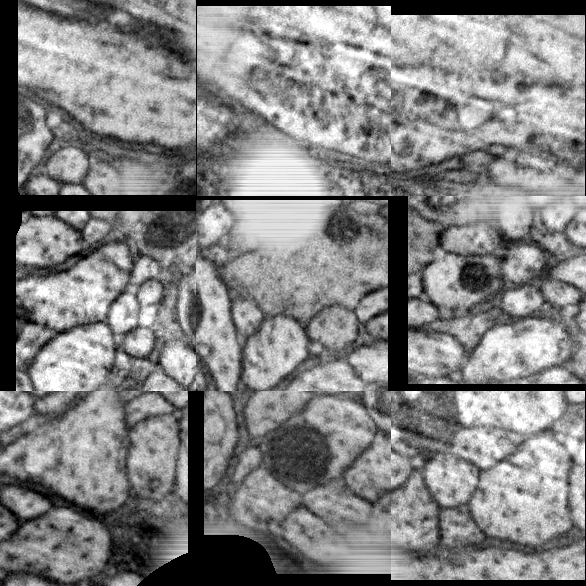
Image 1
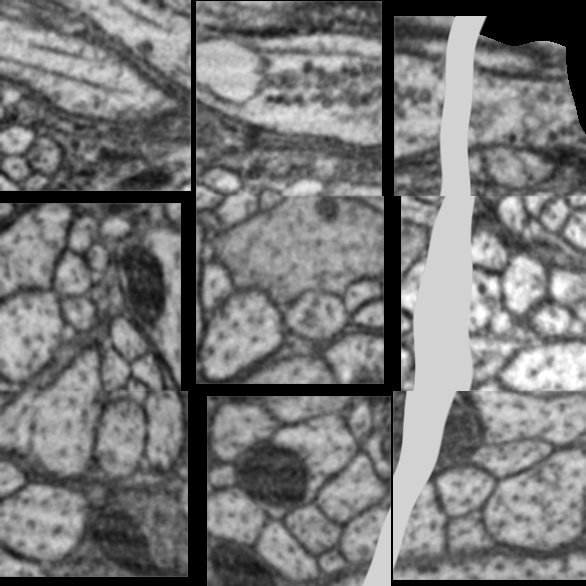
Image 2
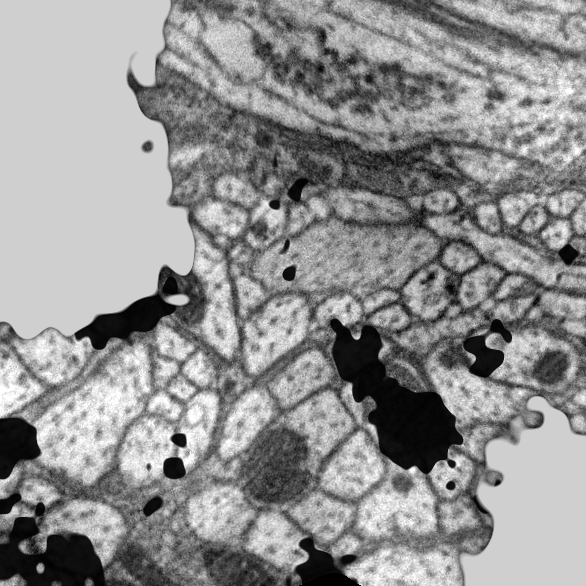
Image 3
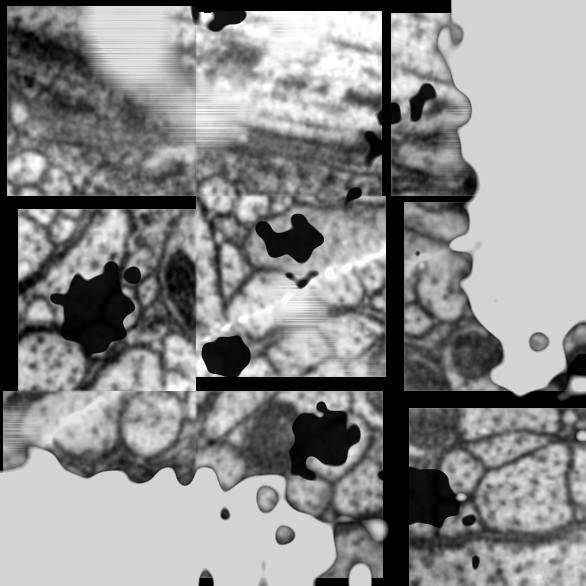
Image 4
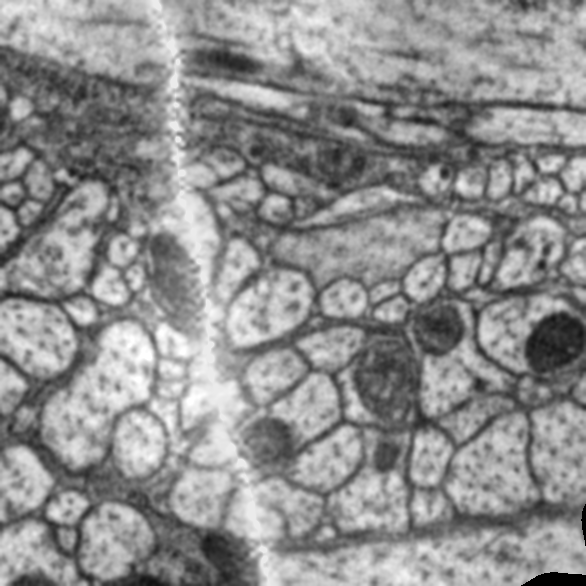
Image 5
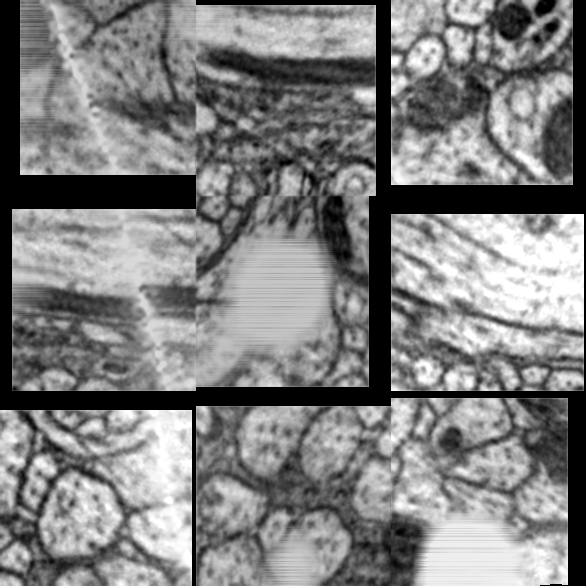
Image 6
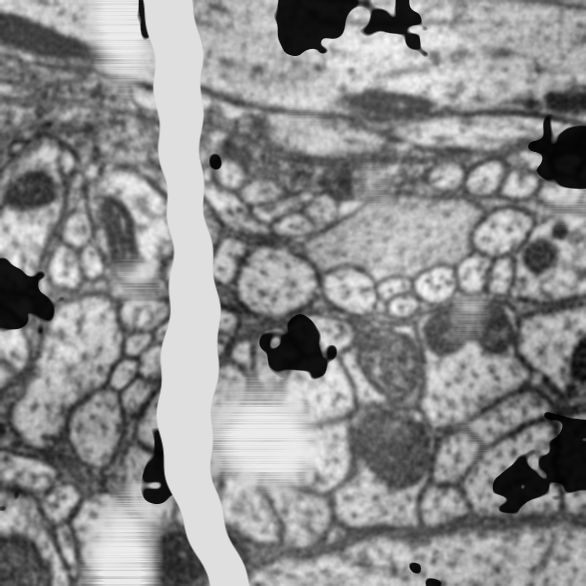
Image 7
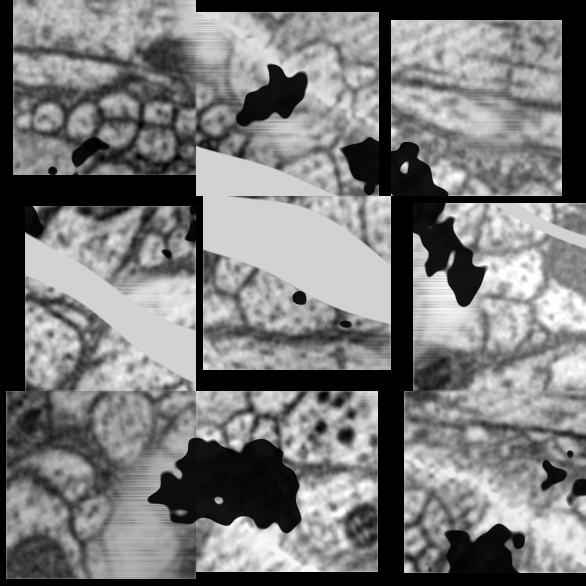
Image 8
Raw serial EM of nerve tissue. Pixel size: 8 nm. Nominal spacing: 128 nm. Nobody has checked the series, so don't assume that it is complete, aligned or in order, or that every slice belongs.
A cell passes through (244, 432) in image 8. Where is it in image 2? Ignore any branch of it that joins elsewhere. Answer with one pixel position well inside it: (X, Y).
(524, 280)

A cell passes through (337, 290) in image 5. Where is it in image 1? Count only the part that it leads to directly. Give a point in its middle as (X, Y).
(334, 328)

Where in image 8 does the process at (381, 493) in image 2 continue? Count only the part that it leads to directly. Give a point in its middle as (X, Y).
(517, 276)

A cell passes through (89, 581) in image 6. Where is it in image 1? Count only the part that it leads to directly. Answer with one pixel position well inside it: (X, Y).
(330, 385)

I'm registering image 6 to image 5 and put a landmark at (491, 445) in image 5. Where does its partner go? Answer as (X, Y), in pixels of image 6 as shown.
(134, 33)

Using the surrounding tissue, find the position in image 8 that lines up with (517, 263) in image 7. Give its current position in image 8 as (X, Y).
(289, 426)

